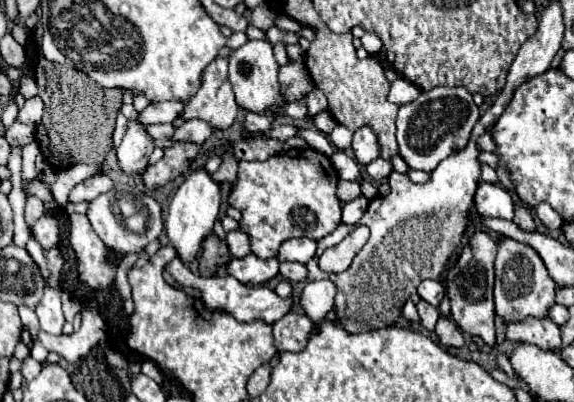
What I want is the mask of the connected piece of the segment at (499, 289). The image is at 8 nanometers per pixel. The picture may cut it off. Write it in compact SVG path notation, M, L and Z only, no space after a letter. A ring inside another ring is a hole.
M513 238L499 242L499 254L495 260L495 312L507 322L525 320L527 316L547 316L549 306L555 302L557 284L551 280L541 256L527 244Z

